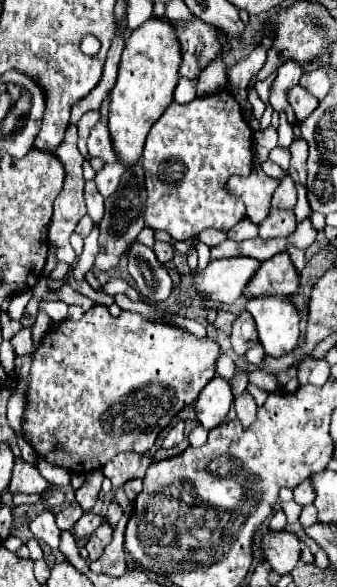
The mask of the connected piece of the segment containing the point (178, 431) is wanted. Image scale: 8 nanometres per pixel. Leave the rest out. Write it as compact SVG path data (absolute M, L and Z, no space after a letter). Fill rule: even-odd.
M178 422L162 442L162 448L172 448L184 440L184 422Z

